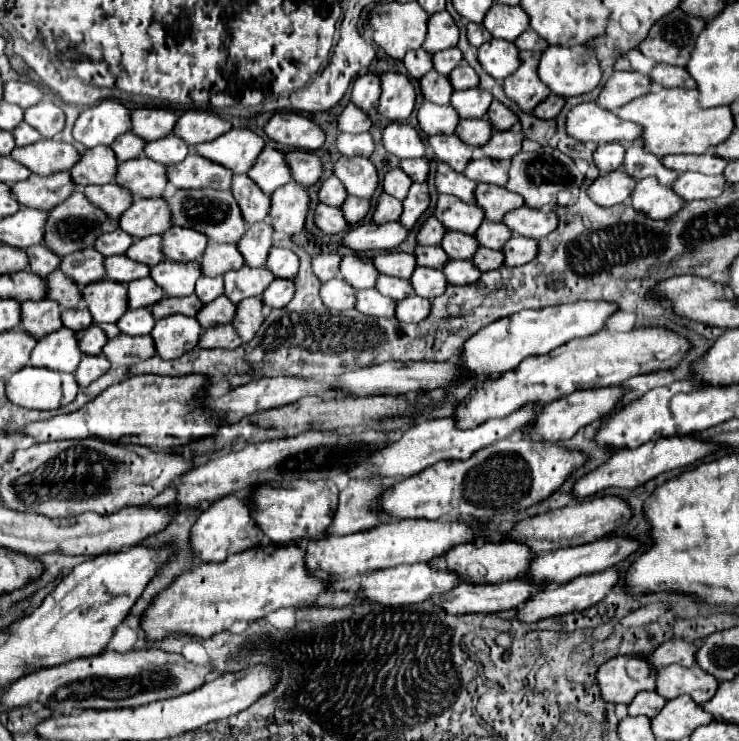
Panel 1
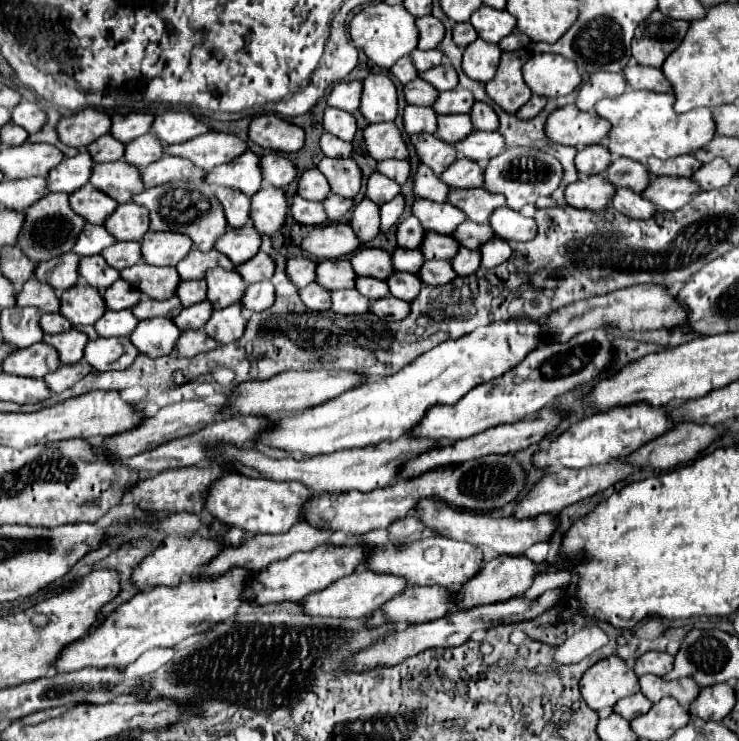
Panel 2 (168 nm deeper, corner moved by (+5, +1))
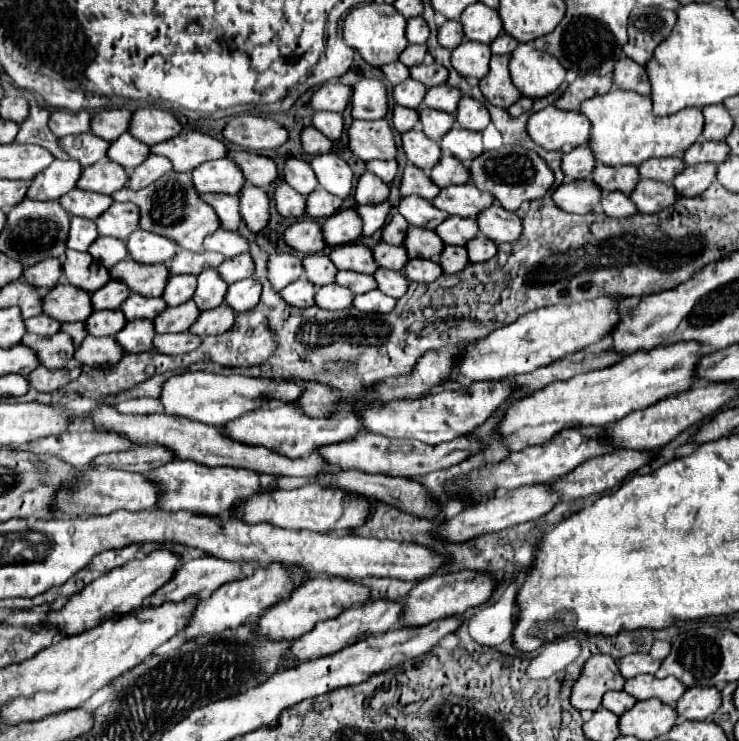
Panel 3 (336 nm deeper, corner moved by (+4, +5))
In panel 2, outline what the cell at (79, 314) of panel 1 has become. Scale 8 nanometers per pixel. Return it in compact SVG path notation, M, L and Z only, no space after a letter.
M49 313L49 315L41 315L41 329L49 335L57 335L73 329L73 325L69 323L69 319L63 319L61 313Z

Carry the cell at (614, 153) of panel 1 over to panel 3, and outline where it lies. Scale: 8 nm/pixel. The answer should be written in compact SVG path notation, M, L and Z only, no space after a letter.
M586 145L576 147L562 157L560 167L562 167L562 173L568 181L588 179L592 175L592 169L594 169L594 155L592 155L590 147L586 147Z

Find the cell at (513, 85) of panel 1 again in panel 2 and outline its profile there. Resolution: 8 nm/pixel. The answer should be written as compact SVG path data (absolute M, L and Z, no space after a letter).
M529 49L503 53L497 75L485 85L487 95L507 113L517 113L533 95L529 87L525 87L525 79L521 75L521 67L529 59L531 59Z

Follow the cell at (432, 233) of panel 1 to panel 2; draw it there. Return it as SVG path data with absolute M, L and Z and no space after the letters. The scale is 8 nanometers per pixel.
M415 215L403 219L397 227L397 243L405 249L419 249L425 239L425 229L421 227L419 219Z

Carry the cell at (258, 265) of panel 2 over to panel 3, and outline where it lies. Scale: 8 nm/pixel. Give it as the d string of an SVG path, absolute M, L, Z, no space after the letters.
M242 253L238 257L232 257L232 259L226 259L222 263L222 267L218 267L218 275L228 283L236 283L240 279L246 279L246 277L252 277L254 275L254 263L252 263L252 257L250 253Z

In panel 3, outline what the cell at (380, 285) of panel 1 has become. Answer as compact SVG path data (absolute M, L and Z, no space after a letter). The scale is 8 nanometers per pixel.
M338 271L336 283L342 285L342 287L348 287L356 295L376 289L376 281L374 281L372 275L362 275L362 273L356 273L356 271Z

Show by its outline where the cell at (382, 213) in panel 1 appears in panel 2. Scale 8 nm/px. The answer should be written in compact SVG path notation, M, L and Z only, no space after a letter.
M363 199L355 209L353 209L353 217L349 219L351 227L355 229L355 233L359 235L359 239L363 243L375 239L379 235L379 205L371 203L371 199Z

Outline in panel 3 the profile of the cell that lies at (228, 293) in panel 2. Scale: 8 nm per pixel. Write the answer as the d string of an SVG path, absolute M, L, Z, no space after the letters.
M206 269L202 271L202 275L198 275L198 287L192 295L192 301L196 303L196 307L200 311L206 309L214 309L224 301L228 285L220 279L216 269Z

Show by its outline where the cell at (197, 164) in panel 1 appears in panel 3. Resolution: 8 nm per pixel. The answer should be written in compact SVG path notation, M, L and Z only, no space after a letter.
M148 155L148 159L144 163L140 163L128 177L128 187L132 191L144 189L150 183L154 183L156 179L160 179L162 175L166 175L168 171L172 171L172 163L170 159L164 159L160 155Z

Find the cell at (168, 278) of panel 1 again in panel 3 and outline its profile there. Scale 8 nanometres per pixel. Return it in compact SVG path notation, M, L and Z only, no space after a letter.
M124 259L108 271L114 281L126 283L130 291L146 297L160 297L164 293L168 279L166 265L140 265L132 259Z

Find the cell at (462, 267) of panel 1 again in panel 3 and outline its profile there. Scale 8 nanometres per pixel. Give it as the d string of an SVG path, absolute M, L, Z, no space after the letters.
M410 259L404 267L406 279L416 283L432 283L442 275L442 269L436 259Z

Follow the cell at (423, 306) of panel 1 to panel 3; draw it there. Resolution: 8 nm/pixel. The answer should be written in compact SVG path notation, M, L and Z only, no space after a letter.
M378 289L368 291L364 295L356 295L352 303L352 307L356 307L358 311L378 311L378 313L388 313L394 309L394 305L396 305L396 299L390 299Z

